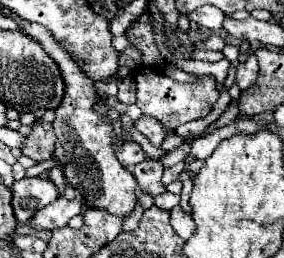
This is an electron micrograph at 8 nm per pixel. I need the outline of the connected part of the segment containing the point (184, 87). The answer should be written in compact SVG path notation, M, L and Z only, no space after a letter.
M141 65L133 71L133 79L137 83L137 107L145 115L159 119L161 125L171 127L171 129L177 129L179 125L183 125L187 121L201 119L205 113L211 111L211 105L217 101L215 79L211 75L201 77L201 81L197 81L197 83L179 83L173 79L169 79L169 83L165 83L165 77L161 73L157 73L153 67Z

